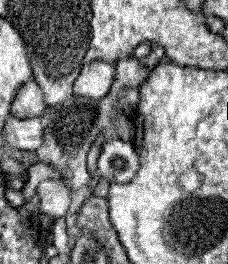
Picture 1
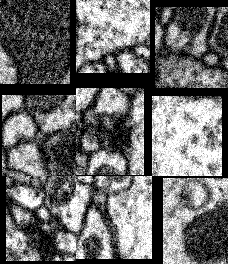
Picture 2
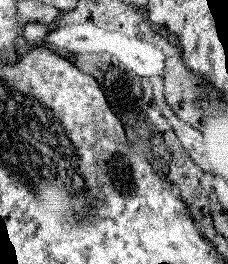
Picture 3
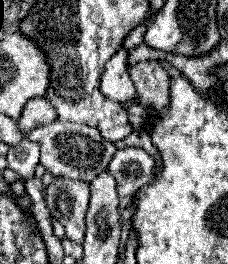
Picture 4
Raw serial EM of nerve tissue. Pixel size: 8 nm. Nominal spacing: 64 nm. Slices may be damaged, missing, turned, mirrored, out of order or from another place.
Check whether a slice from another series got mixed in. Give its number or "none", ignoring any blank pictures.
3

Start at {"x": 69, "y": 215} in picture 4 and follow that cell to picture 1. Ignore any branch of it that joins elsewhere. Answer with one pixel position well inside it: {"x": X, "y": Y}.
{"x": 68, "y": 127}

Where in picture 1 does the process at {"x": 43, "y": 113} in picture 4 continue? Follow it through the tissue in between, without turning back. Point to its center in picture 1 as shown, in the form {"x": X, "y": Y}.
{"x": 28, "y": 102}

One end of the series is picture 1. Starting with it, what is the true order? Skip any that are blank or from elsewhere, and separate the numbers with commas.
1, 2, 4

